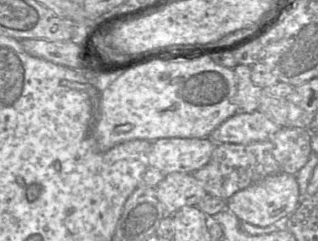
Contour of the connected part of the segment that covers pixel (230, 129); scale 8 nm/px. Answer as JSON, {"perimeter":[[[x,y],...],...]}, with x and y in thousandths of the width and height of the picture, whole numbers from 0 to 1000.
{"perimeter":[[[818,461],[745,465],[676,531],[657,560],[679,598],[780,598],[833,585],[884,527]]]}

